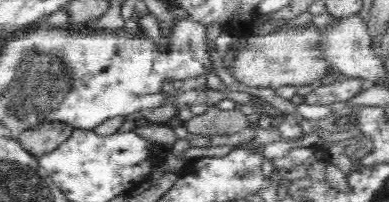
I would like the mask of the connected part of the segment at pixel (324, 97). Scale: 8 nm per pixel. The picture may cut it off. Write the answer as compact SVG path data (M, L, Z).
M345 77L342 80L332 80L314 89L304 97L302 104L306 106L329 106L336 102L347 102L362 90L365 83Z

